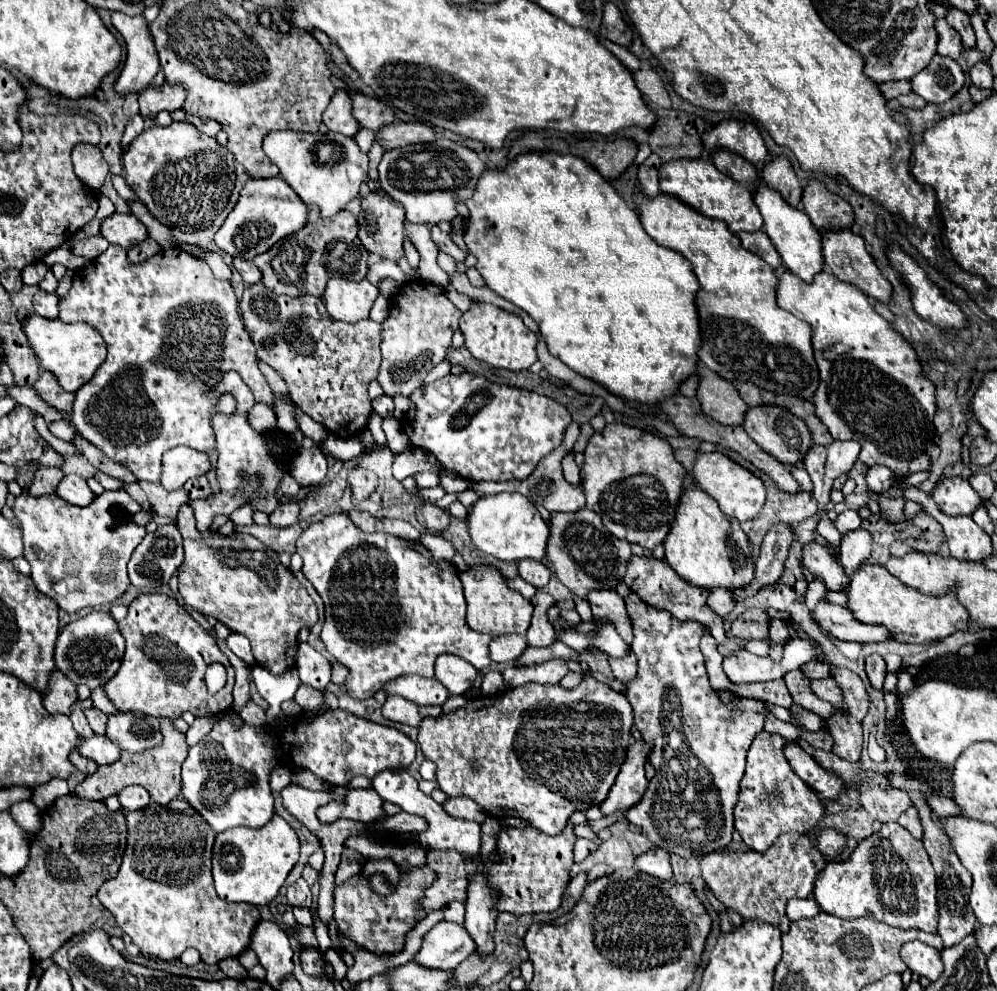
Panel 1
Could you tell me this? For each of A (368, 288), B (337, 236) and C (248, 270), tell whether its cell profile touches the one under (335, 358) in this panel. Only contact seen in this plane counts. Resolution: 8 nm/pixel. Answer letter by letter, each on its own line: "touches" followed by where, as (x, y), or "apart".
A: touches (340, 320)
B: touches (286, 295)
C: touches (253, 284)

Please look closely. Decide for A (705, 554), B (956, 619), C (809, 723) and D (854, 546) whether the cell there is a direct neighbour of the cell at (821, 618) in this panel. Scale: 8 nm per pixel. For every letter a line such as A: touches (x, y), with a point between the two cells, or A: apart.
A: apart
B: touches (870, 623)
C: apart
D: apart

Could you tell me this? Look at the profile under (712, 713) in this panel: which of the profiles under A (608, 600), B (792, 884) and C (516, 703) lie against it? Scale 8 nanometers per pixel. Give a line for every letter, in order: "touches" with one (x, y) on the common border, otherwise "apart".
A: touches (630, 620)
B: touches (713, 850)
C: touches (632, 710)

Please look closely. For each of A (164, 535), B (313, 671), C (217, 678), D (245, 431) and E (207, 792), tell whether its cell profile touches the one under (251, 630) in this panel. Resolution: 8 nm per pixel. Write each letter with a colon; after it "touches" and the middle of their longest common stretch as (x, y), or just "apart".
A: touches (182, 544)
B: touches (295, 654)
C: apart
D: touches (195, 520)
E: touches (274, 672)

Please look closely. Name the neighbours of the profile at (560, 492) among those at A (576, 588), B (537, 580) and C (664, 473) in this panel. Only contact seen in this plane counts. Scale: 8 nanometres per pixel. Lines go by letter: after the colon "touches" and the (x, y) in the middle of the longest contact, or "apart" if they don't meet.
A: touches (569, 512)
B: apart
C: touches (584, 494)

